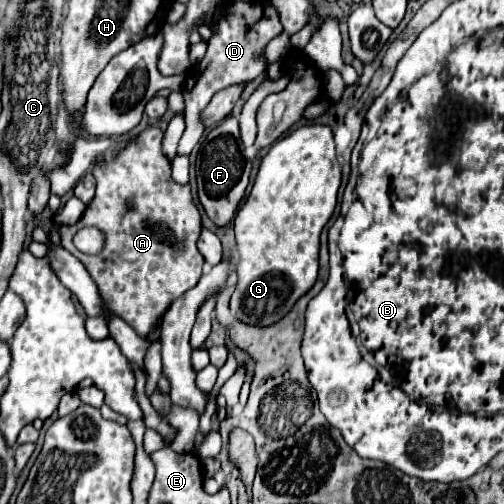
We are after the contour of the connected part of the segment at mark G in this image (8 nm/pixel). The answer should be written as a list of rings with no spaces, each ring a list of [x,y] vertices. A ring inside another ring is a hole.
[[[310,124],[310,126],[300,126],[296,128],[294,132],[290,132],[288,136],[280,138],[276,144],[272,144],[270,152],[262,158],[262,164],[260,164],[260,170],[258,170],[258,176],[256,176],[256,182],[246,198],[246,202],[240,206],[236,218],[234,218],[234,230],[236,230],[236,242],[238,242],[238,254],[240,254],[240,260],[238,260],[238,284],[236,284],[236,290],[232,294],[232,300],[230,300],[230,310],[232,314],[246,322],[246,324],[254,324],[254,326],[270,326],[274,322],[278,322],[282,316],[286,316],[290,312],[290,308],[294,306],[294,302],[308,290],[312,288],[312,284],[316,282],[316,276],[318,276],[318,246],[320,246],[320,232],[324,228],[324,224],[330,220],[334,208],[336,208],[336,194],[338,194],[338,188],[340,188],[340,164],[338,164],[338,158],[336,158],[336,148],[334,148],[334,134],[330,130],[330,126],[324,126],[324,124]]]

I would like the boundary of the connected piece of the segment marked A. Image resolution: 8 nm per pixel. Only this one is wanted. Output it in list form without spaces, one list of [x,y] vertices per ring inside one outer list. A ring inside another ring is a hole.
[[[142,130],[132,144],[128,144],[118,156],[108,160],[106,168],[102,170],[94,168],[98,186],[92,202],[86,206],[82,218],[74,226],[60,228],[62,246],[68,252],[72,252],[76,258],[82,256],[78,248],[72,244],[72,236],[76,234],[76,230],[84,226],[98,226],[106,234],[104,250],[96,256],[80,258],[80,262],[88,268],[90,276],[98,284],[106,306],[114,314],[124,318],[142,338],[146,338],[152,332],[152,328],[160,324],[160,320],[168,312],[168,306],[172,306],[172,302],[180,298],[180,294],[196,286],[196,282],[202,276],[202,264],[204,264],[204,258],[196,246],[202,232],[200,212],[192,202],[190,186],[172,180],[170,160],[162,152],[162,138],[164,138],[162,130]]]

